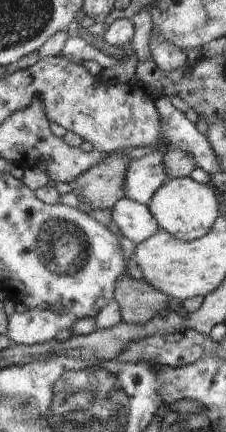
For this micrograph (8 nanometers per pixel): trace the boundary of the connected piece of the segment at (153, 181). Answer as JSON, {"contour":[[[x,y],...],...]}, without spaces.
{"contour":[[[149,152],[141,160],[127,164],[123,174],[123,194],[132,201],[146,205],[161,184],[168,180],[163,168],[162,153]]]}

